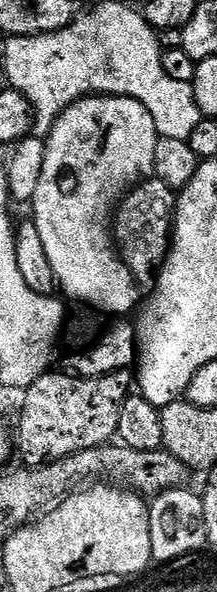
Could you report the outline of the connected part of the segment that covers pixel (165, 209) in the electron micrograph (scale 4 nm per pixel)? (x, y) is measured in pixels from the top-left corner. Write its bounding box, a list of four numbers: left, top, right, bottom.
[113,178,176,277]

